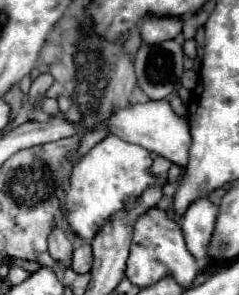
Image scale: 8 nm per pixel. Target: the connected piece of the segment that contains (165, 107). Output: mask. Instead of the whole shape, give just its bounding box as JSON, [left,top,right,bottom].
[105,100,191,168]

